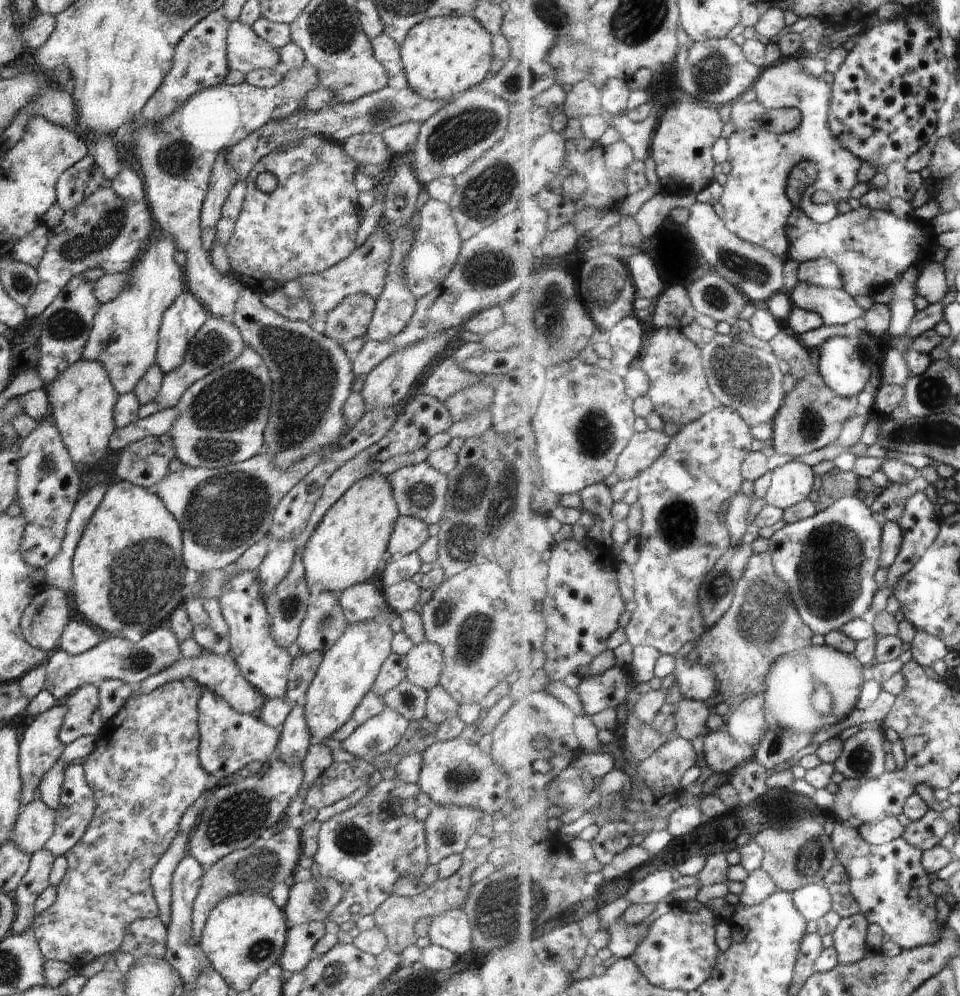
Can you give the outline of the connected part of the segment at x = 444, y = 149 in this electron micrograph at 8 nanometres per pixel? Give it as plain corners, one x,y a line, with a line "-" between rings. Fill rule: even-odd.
482,86
472,87
444,103
429,119
421,123
417,141
409,155
417,179
424,185
441,176
454,178
477,158
492,148
503,136
512,108
505,100

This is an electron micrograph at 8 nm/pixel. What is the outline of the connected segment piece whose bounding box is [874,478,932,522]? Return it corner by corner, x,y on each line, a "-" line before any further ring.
918,478
918,480
908,481
908,484
892,484
874,504
874,510
884,514
888,520
892,522
900,522
904,512
906,512
906,504
908,500
918,492
918,490
928,490
928,486
932,484
926,478

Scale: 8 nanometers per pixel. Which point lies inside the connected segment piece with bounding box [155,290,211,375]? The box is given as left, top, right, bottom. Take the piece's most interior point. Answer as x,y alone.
185,317

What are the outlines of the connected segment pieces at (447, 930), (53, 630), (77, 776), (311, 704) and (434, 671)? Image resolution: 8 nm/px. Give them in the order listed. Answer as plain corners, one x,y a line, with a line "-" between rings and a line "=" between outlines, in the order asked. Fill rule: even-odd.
450,909
431,920
427,937
432,945
441,946
455,955
462,956
471,948
471,934
472,927
466,913
462,909
=
46,588
39,592
21,614
22,636
30,646
53,652
71,621
64,591
=
82,763
68,765
64,773
59,805
55,810
55,829
52,836
46,841
43,849
49,850
55,857
68,852
82,838
94,813
95,794
90,790
86,782
=
389,608
371,621
348,625
342,636
322,657
322,662
304,696
305,721
312,738
322,742
330,738
347,720
350,720
354,709
362,702
366,693
371,690
382,664
391,655
393,638
=
424,641
415,644
407,653
407,679
428,692
439,684
439,676
444,668
442,649
434,643

